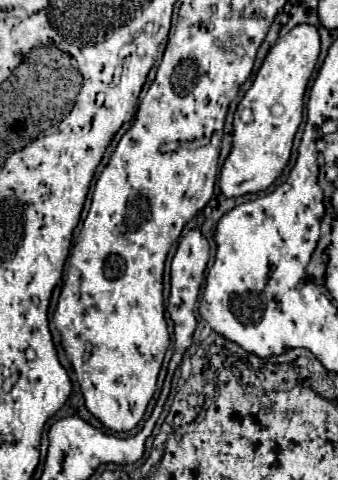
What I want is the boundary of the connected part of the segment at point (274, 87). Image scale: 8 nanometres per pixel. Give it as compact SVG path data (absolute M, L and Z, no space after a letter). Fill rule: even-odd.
M298 24L292 28L286 36L278 38L276 44L270 48L266 54L256 80L252 88L246 92L242 98L242 106L248 106L252 112L252 122L242 122L240 116L234 116L234 132L232 132L232 150L220 170L220 190L224 196L244 196L244 194L256 194L260 190L266 190L284 170L288 164L290 152L292 152L292 142L296 136L296 130L302 122L302 108L304 108L304 92L308 86L308 80L312 76L312 70L316 66L320 54L320 36L314 26L308 24Z

